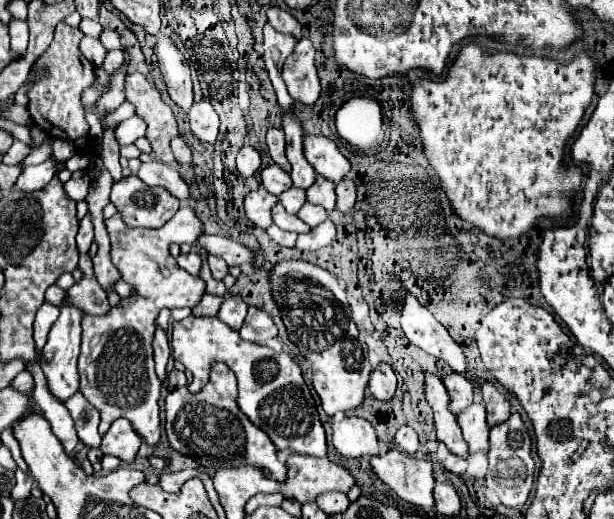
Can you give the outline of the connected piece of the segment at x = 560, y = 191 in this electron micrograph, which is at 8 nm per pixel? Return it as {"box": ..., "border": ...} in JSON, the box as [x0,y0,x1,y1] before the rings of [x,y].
{"box":[412,43,596,241],"border":[[[476,43],[460,51],[446,79],[420,79],[412,91],[412,113],[420,127],[424,155],[436,169],[452,211],[462,221],[502,241],[526,235],[542,215],[556,221],[572,215],[570,195],[582,183],[582,173],[578,167],[566,169],[562,165],[564,145],[590,105],[594,81],[596,59],[592,53],[580,53],[572,63],[558,65],[506,51],[488,55]]]}

